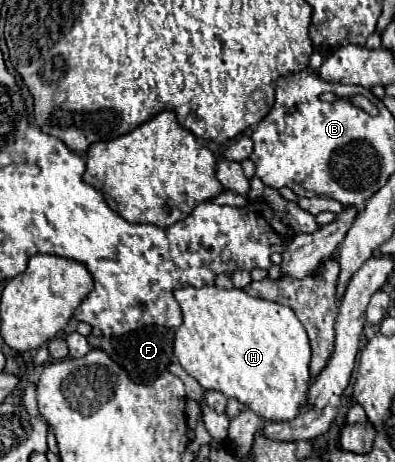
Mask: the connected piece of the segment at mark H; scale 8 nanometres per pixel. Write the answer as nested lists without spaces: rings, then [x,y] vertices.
[[[183,287],[175,291],[175,299],[183,311],[183,325],[175,335],[175,357],[181,367],[197,379],[205,391],[221,391],[227,399],[237,399],[265,421],[291,421],[299,409],[307,405],[307,391],[311,385],[309,337],[291,307],[257,299],[241,289],[221,287]]]

